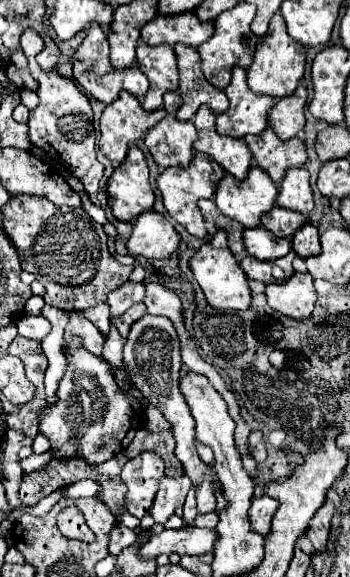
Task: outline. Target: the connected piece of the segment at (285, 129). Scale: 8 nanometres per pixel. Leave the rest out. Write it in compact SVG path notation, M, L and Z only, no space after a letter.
M303 85L297 91L281 101L269 111L269 127L277 133L281 141L295 137L305 127L305 103L307 103L307 89Z

